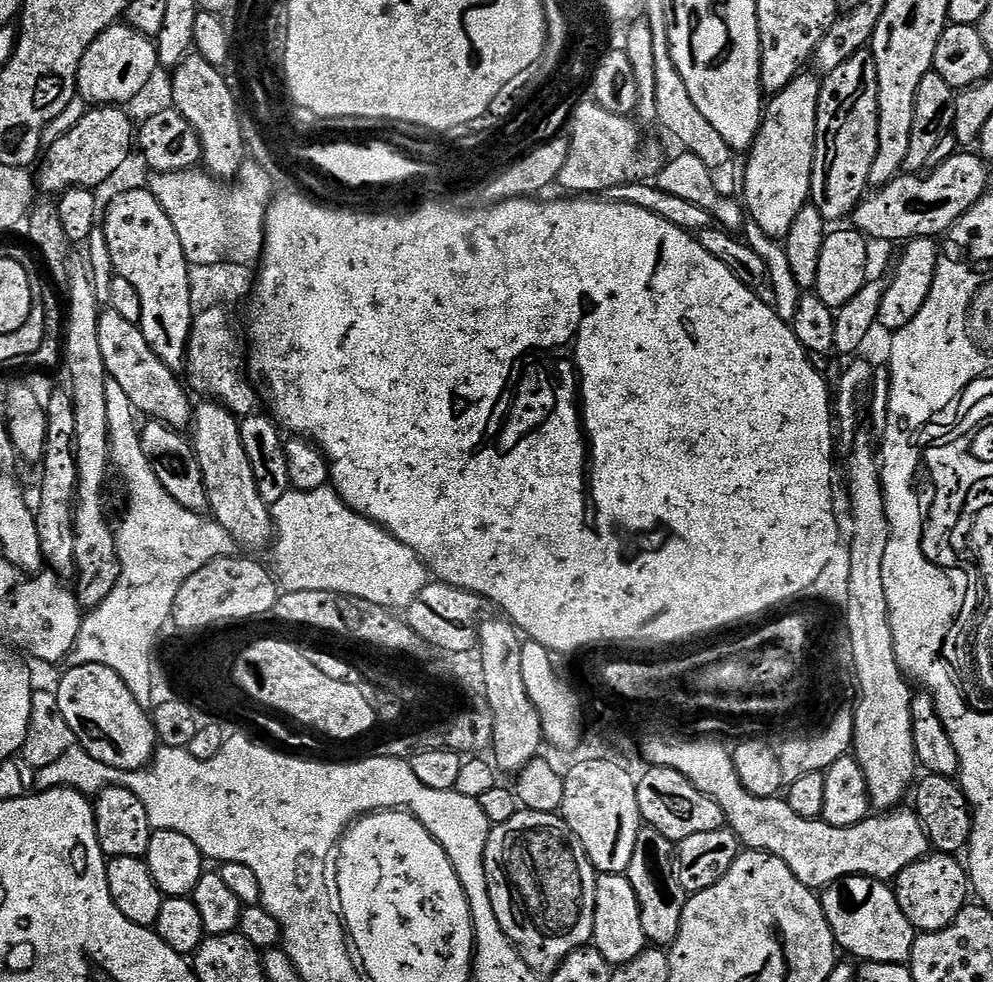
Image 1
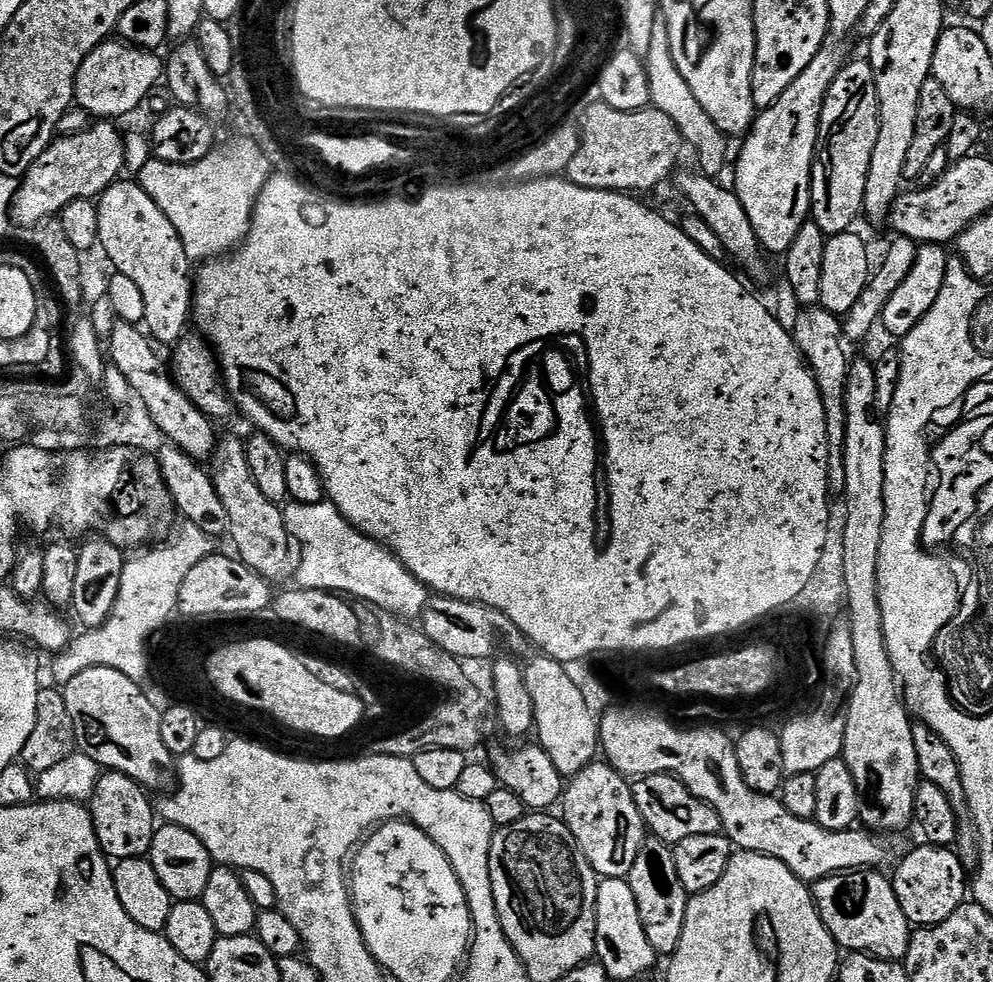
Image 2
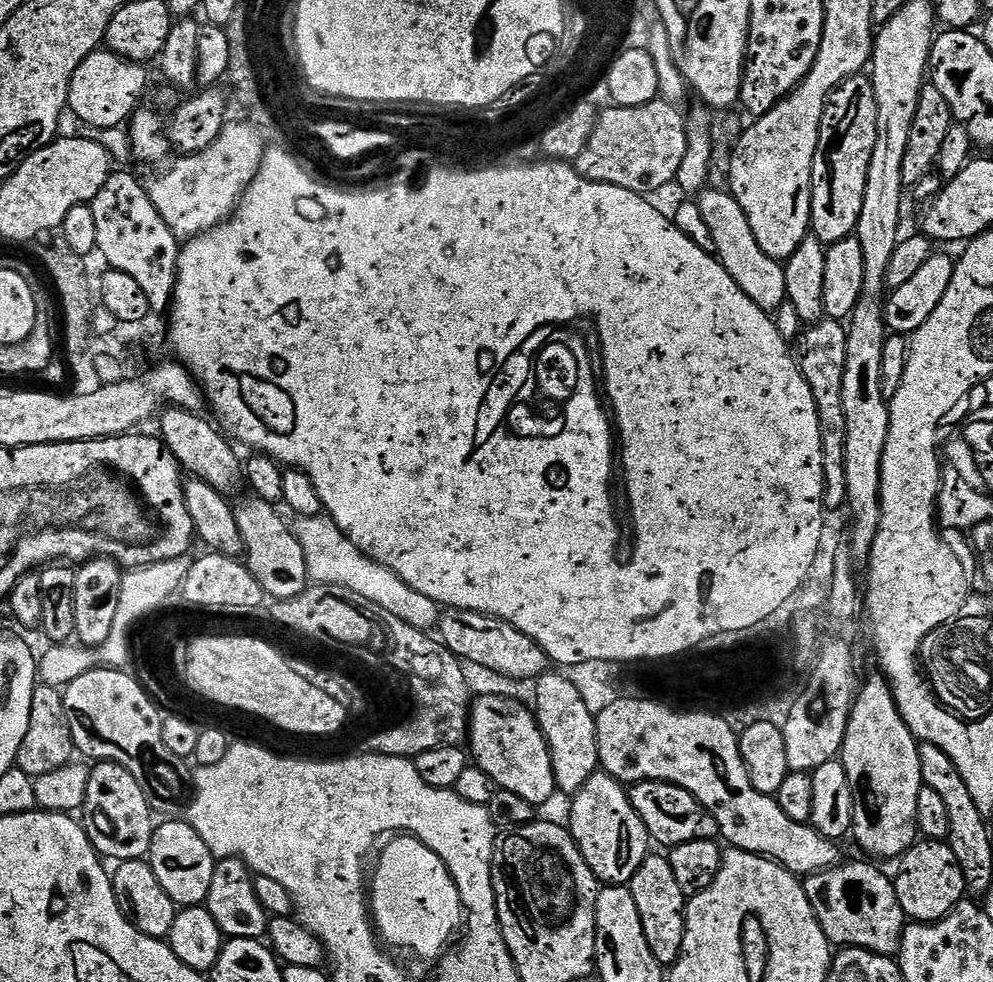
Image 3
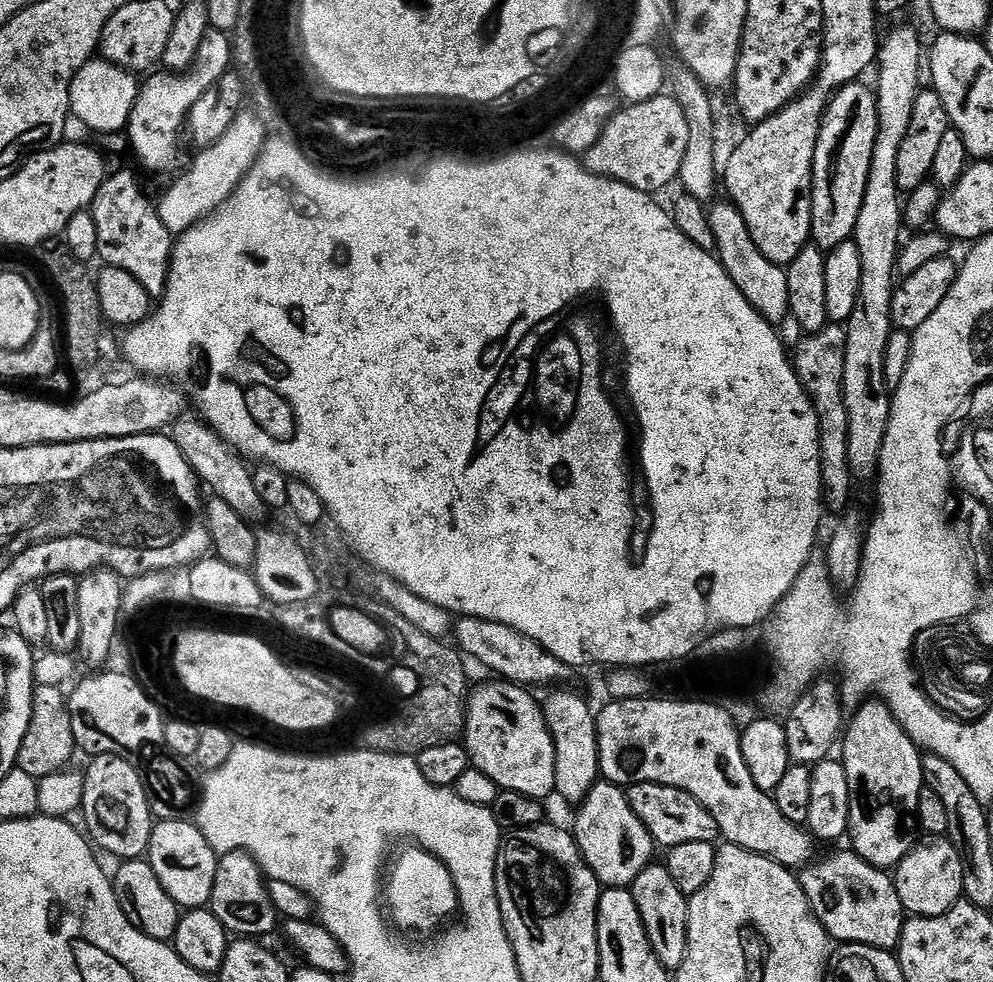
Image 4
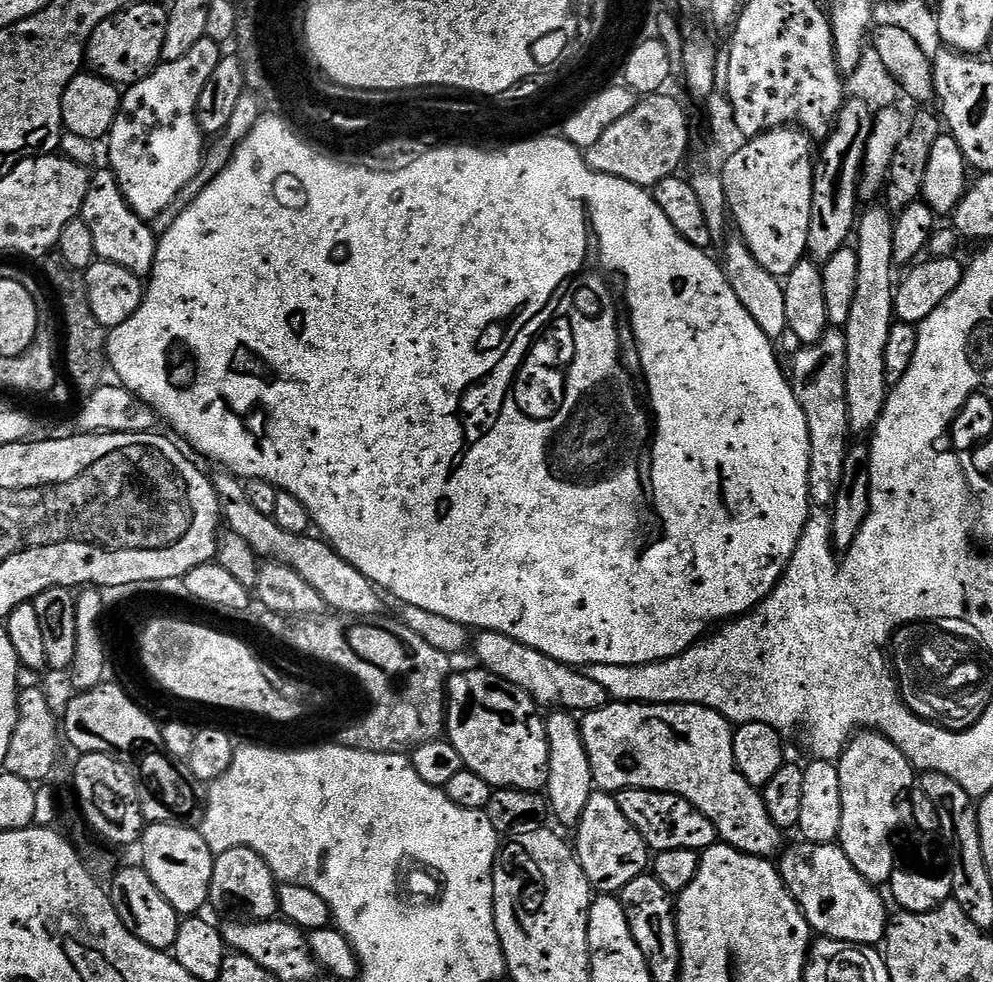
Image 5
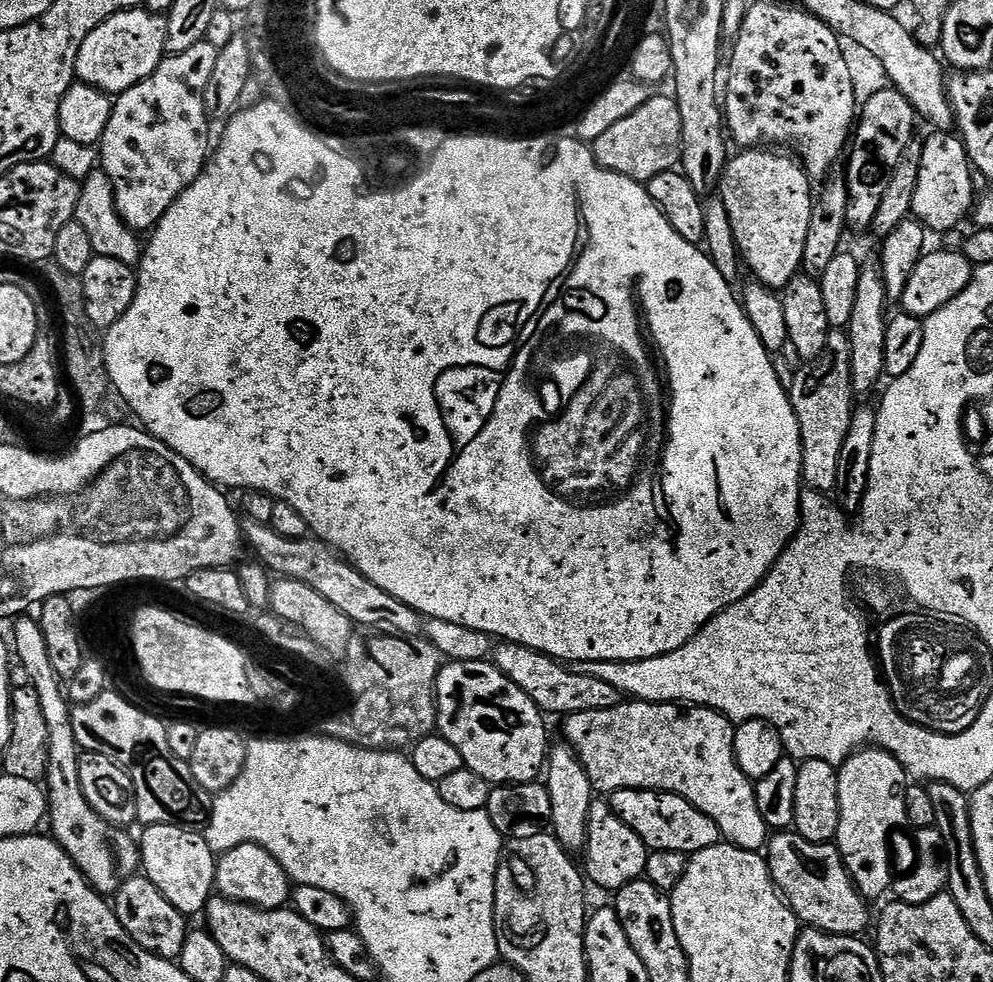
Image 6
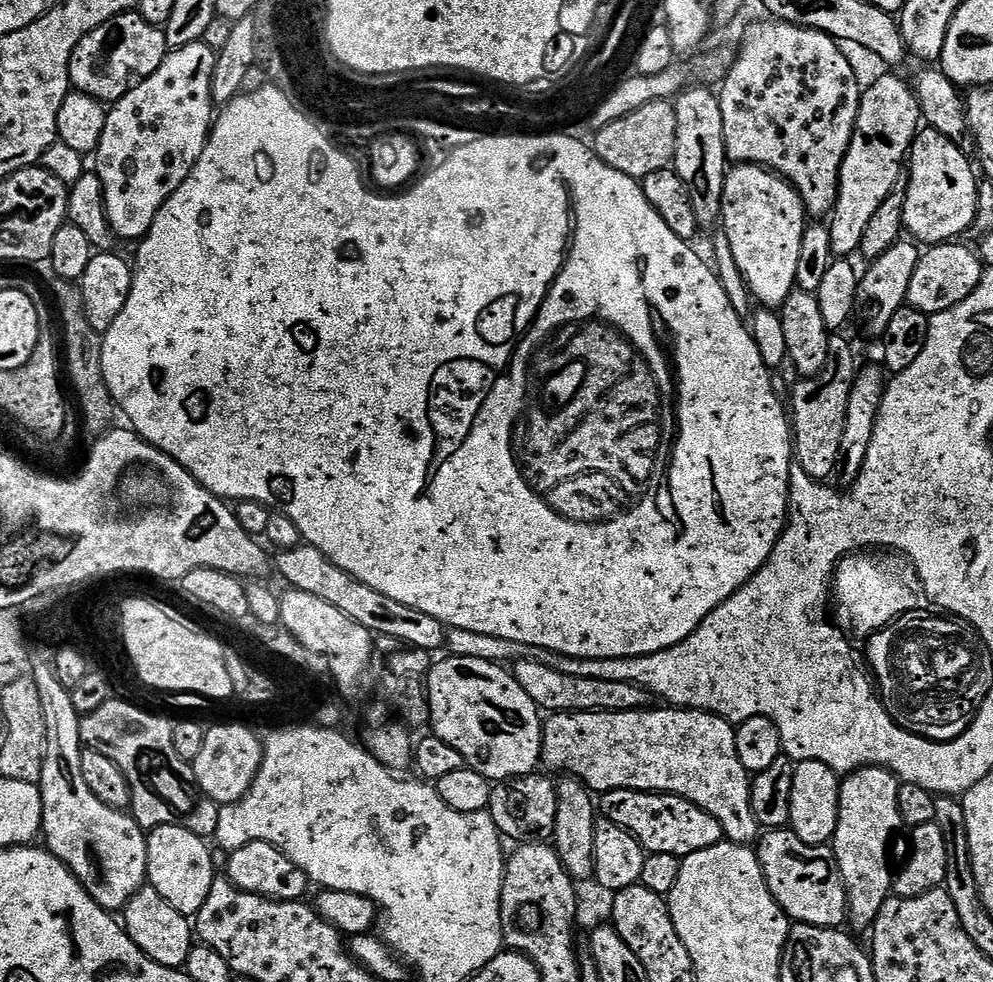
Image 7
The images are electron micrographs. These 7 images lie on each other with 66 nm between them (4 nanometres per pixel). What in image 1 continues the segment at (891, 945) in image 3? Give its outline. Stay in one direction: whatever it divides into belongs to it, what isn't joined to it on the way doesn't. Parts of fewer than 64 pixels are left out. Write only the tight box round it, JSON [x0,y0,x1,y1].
[822,876,917,964]

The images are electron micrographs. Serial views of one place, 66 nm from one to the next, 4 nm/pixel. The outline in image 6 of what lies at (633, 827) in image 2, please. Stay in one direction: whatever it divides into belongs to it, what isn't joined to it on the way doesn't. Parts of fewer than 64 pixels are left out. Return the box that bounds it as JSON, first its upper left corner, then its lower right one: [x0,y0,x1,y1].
[582,799,649,890]

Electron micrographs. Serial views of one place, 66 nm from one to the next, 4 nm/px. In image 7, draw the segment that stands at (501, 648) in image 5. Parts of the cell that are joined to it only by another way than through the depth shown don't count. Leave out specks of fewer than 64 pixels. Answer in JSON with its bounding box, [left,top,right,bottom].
[510,660,650,714]

